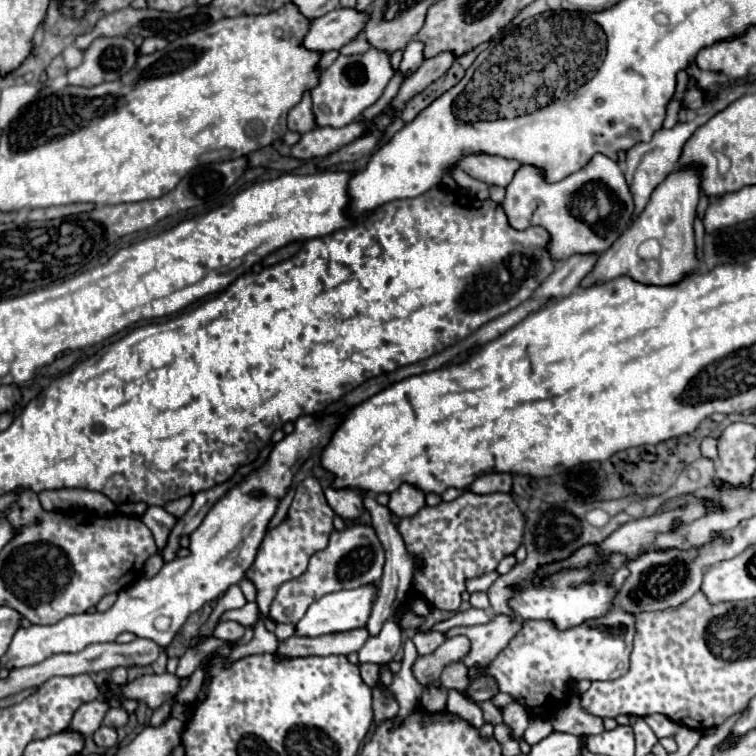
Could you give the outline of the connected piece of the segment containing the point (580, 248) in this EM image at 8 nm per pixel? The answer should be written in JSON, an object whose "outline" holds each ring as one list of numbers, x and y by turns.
{"outline":[[595,154,581,170,569,174,567,178,549,184,545,182,543,172,537,166,523,164,511,184,506,187,505,200,502,202,505,214,509,216,509,224,517,230,525,230,529,226,543,226,551,236,549,252,553,252,555,260,565,260,577,252,605,252,617,236,629,226,633,218,633,198,629,196,629,188,625,184,625,178,621,174,621,168,617,166,615,160,607,158,605,154]]}

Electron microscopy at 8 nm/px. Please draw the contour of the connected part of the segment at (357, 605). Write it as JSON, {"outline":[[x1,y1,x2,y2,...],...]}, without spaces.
{"outline":[[355,588,355,590,341,590,341,592,331,592,329,596,323,596,315,600,305,616,295,624,295,636,305,636,305,638,315,638,331,632,347,632,355,628,363,628,365,620,369,620,369,612,373,606,373,600,377,596,377,588]]}

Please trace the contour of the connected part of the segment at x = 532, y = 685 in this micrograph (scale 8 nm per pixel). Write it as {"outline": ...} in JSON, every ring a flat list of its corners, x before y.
{"outline":[[615,608,609,612,605,620,589,620,577,628,569,628,569,632,557,632,553,624,545,624,545,620,527,620,523,628,511,638,505,650,499,652,499,656,489,664,487,674,493,676,499,682,499,690,511,694,519,704,525,706,529,714,535,716,551,716,555,706,561,704,563,698,567,698,567,682,571,680,615,680,623,676,629,670,629,652,633,646,633,634,635,634,635,616]]}

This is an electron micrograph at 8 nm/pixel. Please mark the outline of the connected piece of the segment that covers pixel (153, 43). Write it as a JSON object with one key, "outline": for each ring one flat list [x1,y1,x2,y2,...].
{"outline":[[151,36,151,38,145,38,145,40,143,40,143,44,139,46,139,52,141,52,141,54,153,54,153,52,165,48,165,46,167,46,165,40,161,40,159,36]]}

